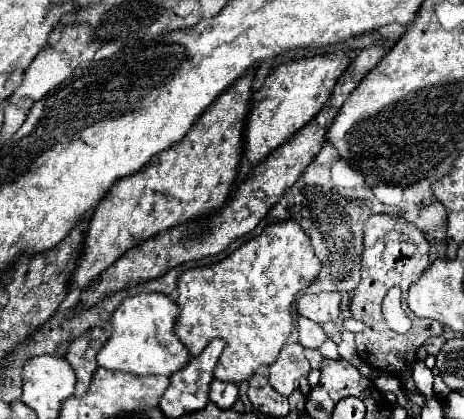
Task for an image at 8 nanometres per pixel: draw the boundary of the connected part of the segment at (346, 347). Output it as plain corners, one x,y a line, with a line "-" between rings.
342,331
342,343
338,345
338,351
344,359
348,359
354,367
360,365
360,359
358,359
358,353
356,353
356,345
354,345
354,333
350,331

